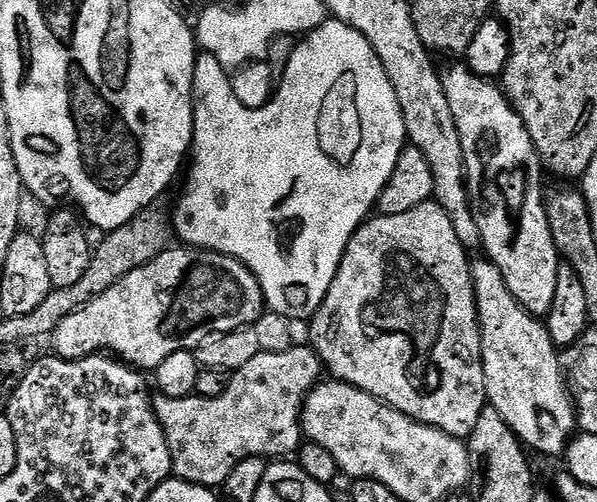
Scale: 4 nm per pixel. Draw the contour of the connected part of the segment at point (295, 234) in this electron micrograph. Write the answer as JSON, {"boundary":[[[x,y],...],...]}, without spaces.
{"boundary":[[[331,17],[317,30],[298,40],[296,51],[289,59],[284,77],[278,80],[275,94],[261,109],[249,109],[241,105],[241,101],[237,101],[237,93],[233,93],[231,88],[231,75],[223,70],[217,57],[206,53],[196,54],[191,97],[195,109],[195,138],[191,141],[189,166],[186,168],[187,184],[183,187],[183,196],[175,203],[175,211],[173,207],[174,234],[178,238],[180,235],[183,238],[180,240],[188,247],[198,247],[201,251],[216,251],[218,255],[228,255],[238,263],[244,263],[261,285],[264,304],[281,317],[292,321],[310,320],[325,301],[329,285],[333,285],[333,277],[341,265],[343,254],[353,233],[361,224],[366,223],[376,210],[381,189],[385,189],[389,177],[393,177],[393,169],[408,142],[399,98],[377,53],[369,45],[369,41],[365,41],[360,31]]]}

